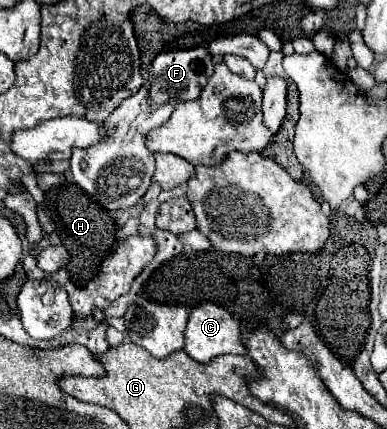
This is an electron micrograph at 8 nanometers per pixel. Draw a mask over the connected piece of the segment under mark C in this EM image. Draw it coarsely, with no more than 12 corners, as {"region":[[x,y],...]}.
{"region":[[201,303],[189,313],[183,349],[207,363],[247,353],[227,309]]}

